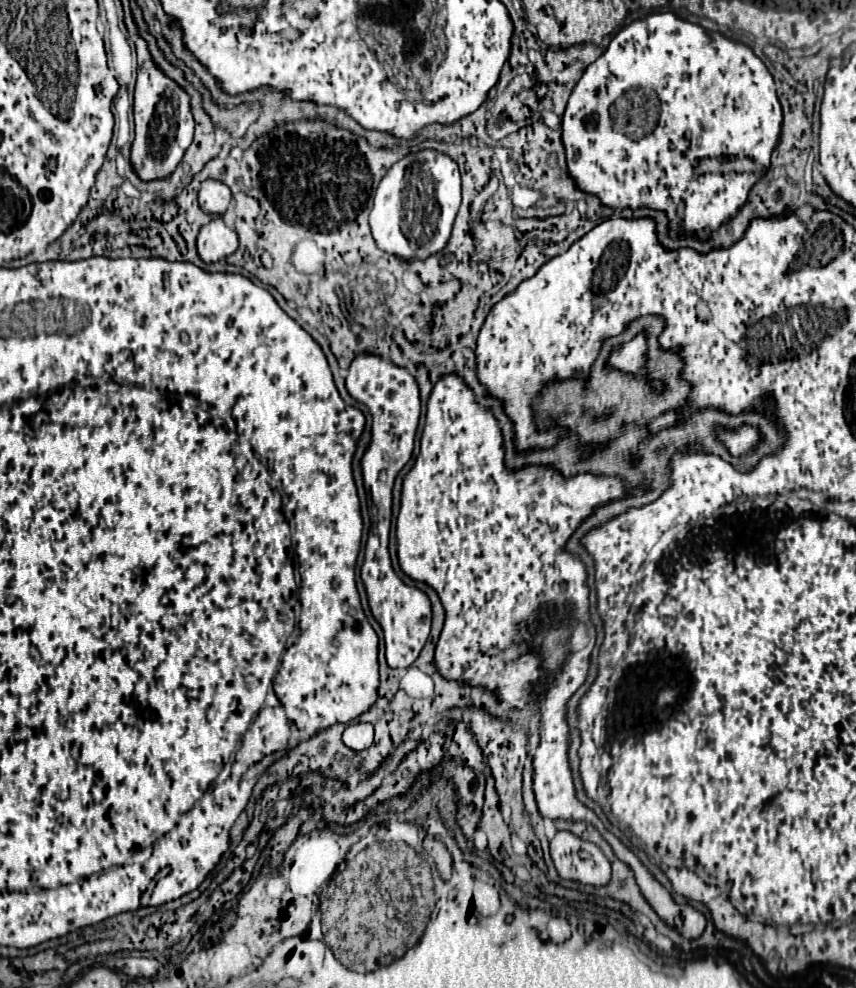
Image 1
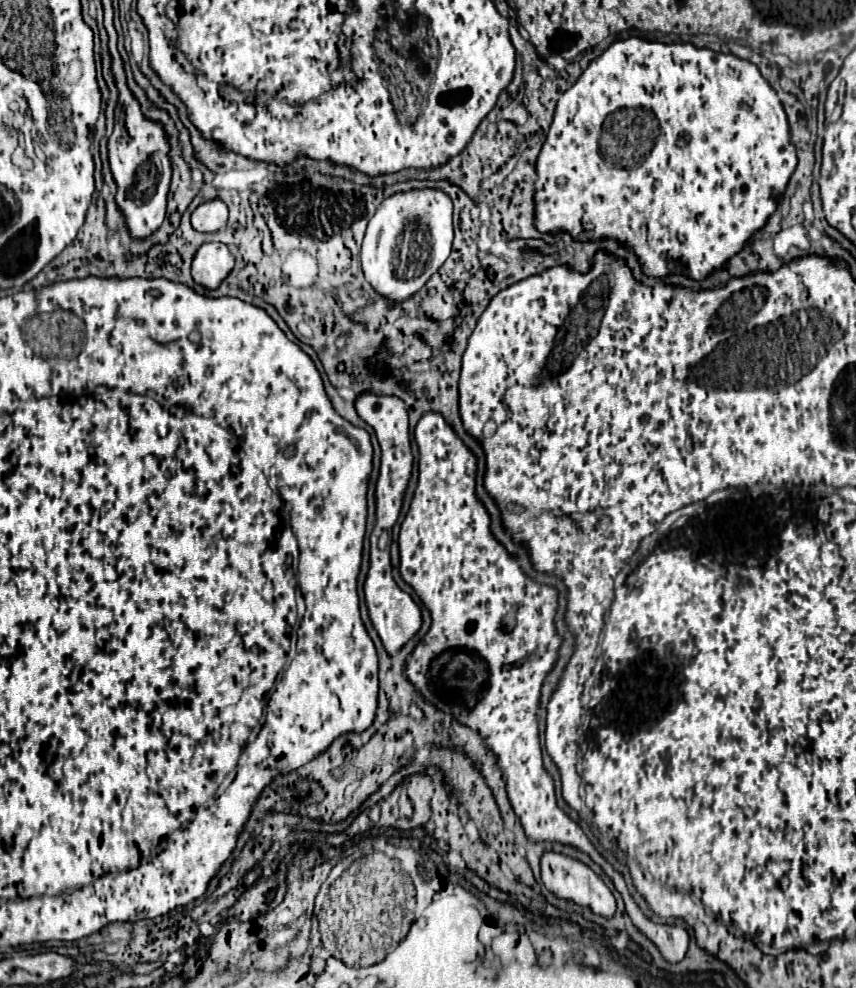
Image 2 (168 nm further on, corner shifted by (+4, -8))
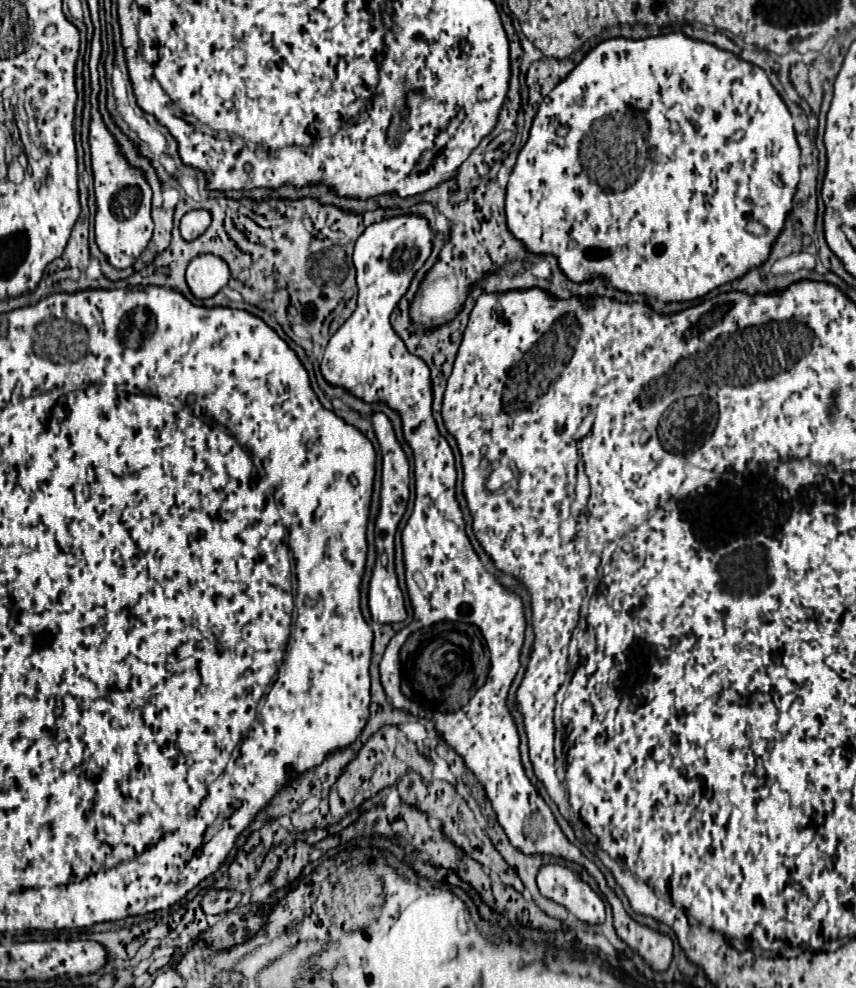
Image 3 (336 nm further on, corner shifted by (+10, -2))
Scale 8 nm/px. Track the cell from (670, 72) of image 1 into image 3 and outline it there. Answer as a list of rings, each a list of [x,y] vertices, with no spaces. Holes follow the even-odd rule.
[[[672,32],[666,36],[656,38],[644,38],[644,40],[630,40],[630,38],[612,38],[602,44],[598,44],[594,50],[586,54],[586,58],[542,100],[536,120],[532,122],[530,134],[526,144],[522,146],[518,160],[514,164],[514,170],[510,174],[508,186],[506,186],[506,224],[508,232],[516,236],[532,254],[552,254],[558,258],[558,266],[562,274],[582,284],[592,278],[604,278],[612,290],[628,292],[628,294],[648,294],[662,302],[688,302],[706,296],[718,286],[724,286],[740,276],[744,272],[750,272],[752,268],[764,264],[770,256],[770,250],[774,242],[778,240],[780,232],[784,230],[784,222],[788,212],[792,210],[792,196],[796,194],[796,186],[800,180],[800,146],[796,142],[794,132],[794,120],[780,98],[780,94],[770,84],[766,72],[740,56],[720,50],[714,44],[694,40],[684,36],[682,32]],[[736,132],[742,132],[740,140],[734,140],[732,136]],[[588,134],[592,142],[624,142],[624,146],[606,148],[604,154],[604,174],[606,176],[606,190],[602,190],[596,182],[592,182],[582,164],[574,164],[574,152],[578,150],[578,162],[580,162],[580,142]],[[614,134],[614,136],[612,136]],[[642,142],[644,142],[644,154],[642,154]],[[652,150],[652,152],[650,152]],[[644,160],[644,164],[642,164]],[[774,174],[780,178],[780,182],[774,180]],[[754,220],[768,228],[768,234],[764,236],[752,236],[746,230],[746,224]]]

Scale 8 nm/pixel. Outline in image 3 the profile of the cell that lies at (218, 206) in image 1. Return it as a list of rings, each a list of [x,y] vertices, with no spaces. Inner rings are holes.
[[[192,210],[192,212],[186,212],[182,222],[180,222],[180,236],[184,240],[194,240],[198,236],[204,234],[204,230],[208,228],[210,224],[210,214],[206,210]]]

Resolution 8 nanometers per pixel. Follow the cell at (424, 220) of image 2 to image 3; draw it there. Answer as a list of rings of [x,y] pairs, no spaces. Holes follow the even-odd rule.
[[[420,216],[390,218],[380,224],[372,224],[358,238],[354,248],[354,266],[358,272],[358,304],[352,316],[338,328],[330,338],[320,372],[330,386],[344,388],[352,396],[374,404],[386,404],[396,410],[402,418],[402,434],[414,452],[414,478],[416,499],[414,508],[404,532],[404,562],[406,562],[406,584],[416,616],[408,626],[394,634],[380,662],[380,682],[388,702],[394,708],[416,714],[416,704],[400,692],[400,658],[398,652],[404,640],[428,624],[440,620],[466,622],[480,628],[490,650],[490,672],[482,688],[470,698],[466,706],[454,714],[430,714],[436,732],[442,740],[462,756],[466,768],[474,774],[478,784],[482,784],[486,798],[496,812],[498,824],[506,832],[510,844],[524,854],[550,854],[580,864],[598,884],[600,892],[612,906],[614,928],[618,938],[628,944],[636,954],[650,964],[654,972],[666,970],[672,960],[672,940],[662,936],[646,926],[634,922],[622,908],[618,896],[606,886],[602,872],[592,860],[588,860],[570,840],[562,834],[552,810],[546,806],[538,790],[532,786],[524,774],[520,752],[518,752],[518,732],[514,720],[506,708],[508,688],[520,668],[520,648],[524,642],[524,612],[522,600],[502,588],[494,576],[486,572],[476,552],[470,546],[470,540],[464,532],[464,520],[454,496],[456,490],[456,468],[454,454],[448,442],[440,436],[434,416],[432,416],[432,378],[426,362],[410,354],[400,340],[400,336],[390,326],[390,314],[396,308],[398,300],[406,294],[410,280],[416,270],[426,262],[432,248],[432,230],[428,222]]]

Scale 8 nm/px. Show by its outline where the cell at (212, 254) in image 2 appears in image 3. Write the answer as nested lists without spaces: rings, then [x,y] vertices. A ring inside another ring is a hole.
[[[212,254],[196,256],[186,270],[188,288],[192,296],[198,300],[206,300],[218,294],[228,284],[228,278],[230,278],[230,270],[226,262]]]

